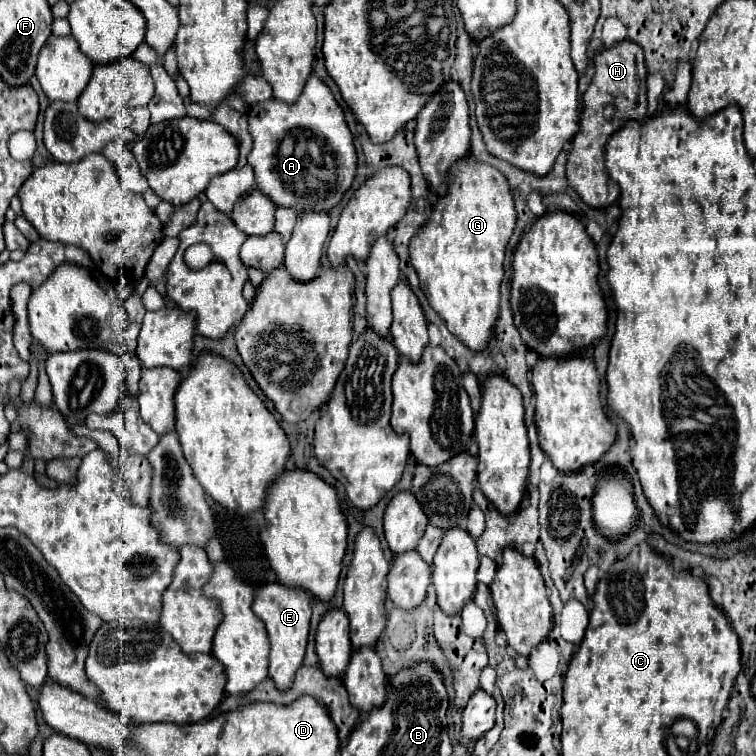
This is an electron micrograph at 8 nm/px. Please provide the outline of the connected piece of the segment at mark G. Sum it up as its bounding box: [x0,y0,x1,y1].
[410,157,514,351]

